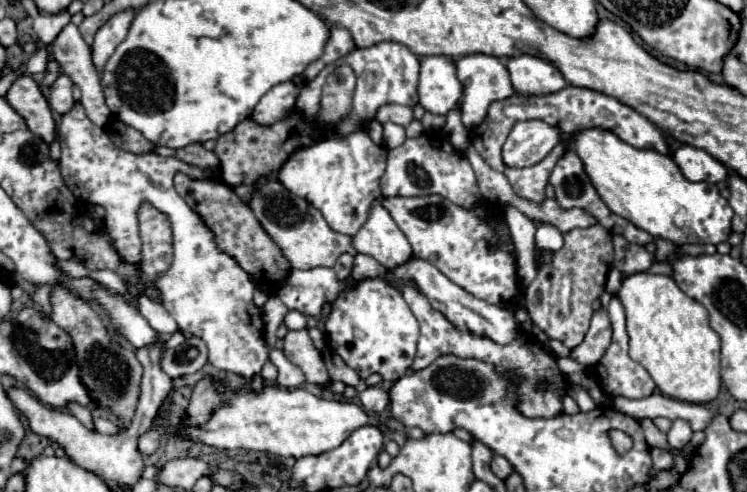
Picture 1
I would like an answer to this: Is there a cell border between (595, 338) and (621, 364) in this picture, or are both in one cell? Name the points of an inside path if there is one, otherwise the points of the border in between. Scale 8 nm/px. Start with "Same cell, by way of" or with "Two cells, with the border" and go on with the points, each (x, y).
Two cells, with the border (590, 369), (591, 366), (596, 365), (602, 358), (612, 340), (613, 329), (610, 323), (608, 307), (609, 302), (614, 296)

